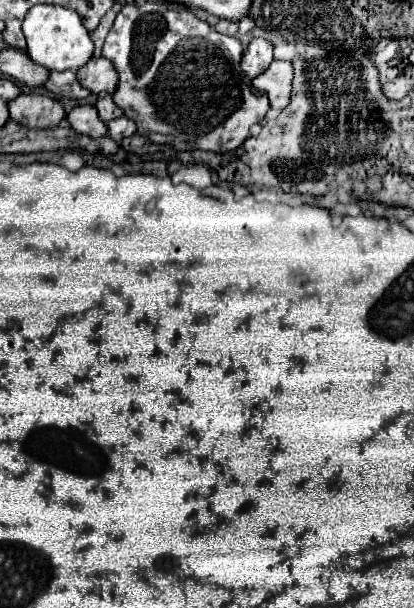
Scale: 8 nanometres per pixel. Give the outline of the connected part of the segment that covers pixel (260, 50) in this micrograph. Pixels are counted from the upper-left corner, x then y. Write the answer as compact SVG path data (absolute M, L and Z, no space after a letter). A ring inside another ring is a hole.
M254 38L254 40L250 40L250 44L246 46L246 50L242 54L240 70L248 78L256 78L270 66L270 62L272 62L272 44L264 38Z

